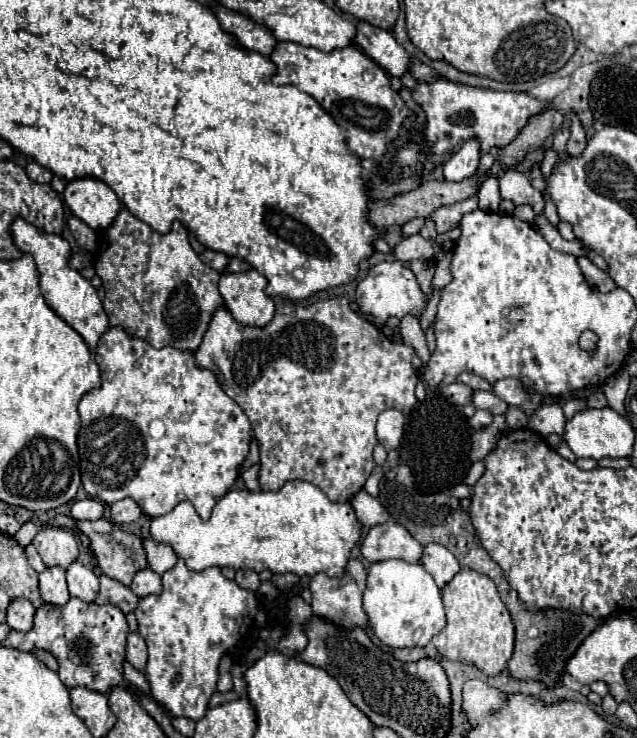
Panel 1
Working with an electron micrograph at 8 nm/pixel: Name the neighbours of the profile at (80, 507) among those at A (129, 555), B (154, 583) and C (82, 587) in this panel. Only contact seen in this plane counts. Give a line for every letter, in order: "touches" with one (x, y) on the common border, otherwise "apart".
A: touches (88, 519)
B: apart
C: apart

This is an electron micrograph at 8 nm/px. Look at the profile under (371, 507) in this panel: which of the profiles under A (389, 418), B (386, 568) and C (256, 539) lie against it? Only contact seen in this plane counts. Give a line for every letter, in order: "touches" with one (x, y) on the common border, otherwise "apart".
A: apart
B: apart
C: touches (355, 513)

